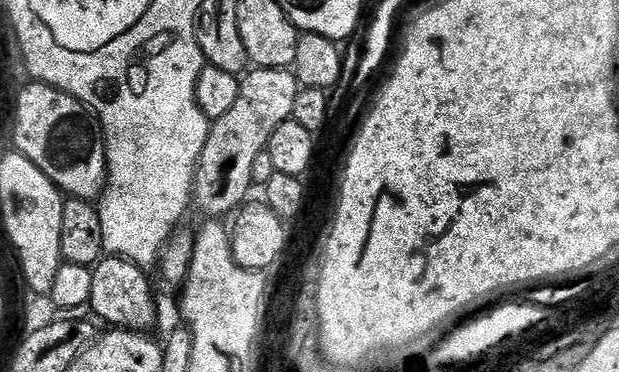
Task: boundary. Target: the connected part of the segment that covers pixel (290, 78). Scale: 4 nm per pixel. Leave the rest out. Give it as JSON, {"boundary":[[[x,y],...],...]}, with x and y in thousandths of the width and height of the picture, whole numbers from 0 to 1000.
{"boundary":[[[417,185],[388,207],[388,242],[378,290],[359,320],[341,328],[336,371],[326,395],[326,417],[317,441],[317,492],[313,500],[313,551],[336,581],[336,589],[355,589],[360,573],[380,575],[402,538],[401,516],[410,508],[407,473],[410,435],[423,417],[436,384],[436,363],[456,341],[456,331],[472,323],[475,266],[481,266],[488,231],[472,185]]]}

